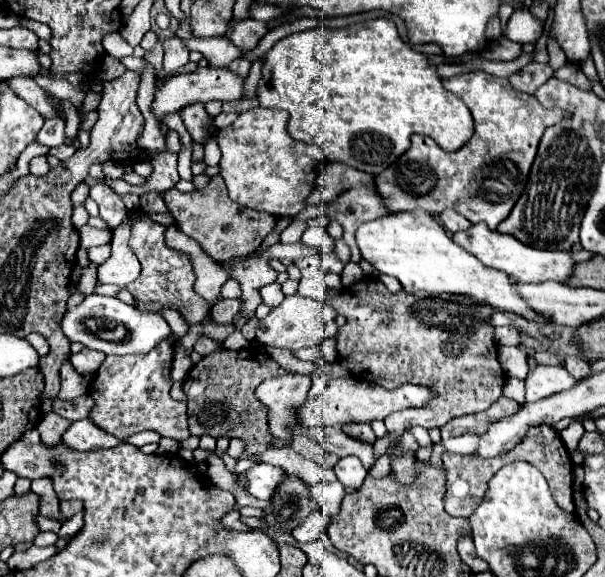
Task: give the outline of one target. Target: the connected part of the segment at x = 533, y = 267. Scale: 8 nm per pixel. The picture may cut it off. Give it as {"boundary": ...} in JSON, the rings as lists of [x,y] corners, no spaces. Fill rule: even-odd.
{"boundary":[[[473,224],[469,230],[455,232],[453,240],[457,244],[461,244],[461,248],[465,248],[477,260],[481,260],[485,266],[501,270],[501,272],[507,272],[515,280],[525,280],[525,282],[547,282],[547,280],[553,280],[553,282],[569,284],[573,280],[575,266],[579,264],[571,256],[571,252],[567,252],[567,250],[537,250],[537,248],[531,248],[531,246],[523,244],[515,236],[501,234],[497,230],[489,230],[487,224]]]}

